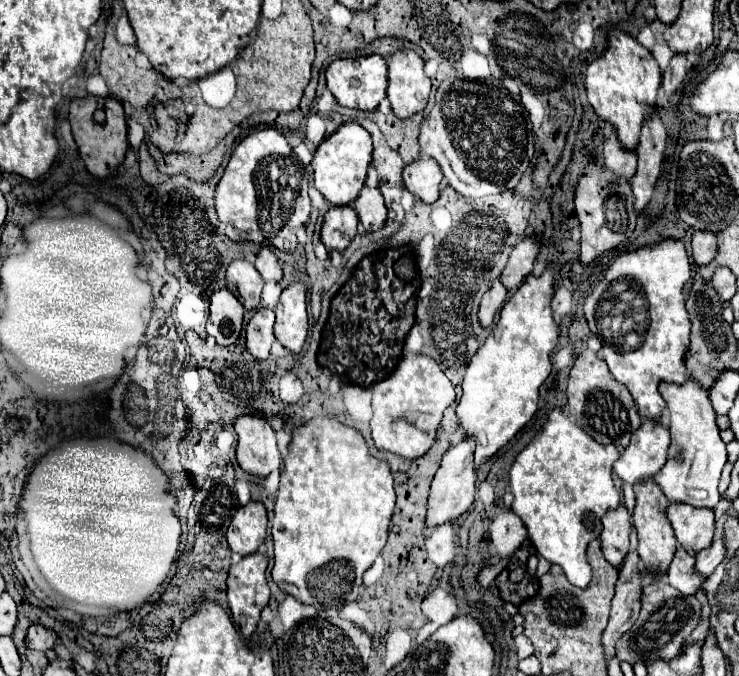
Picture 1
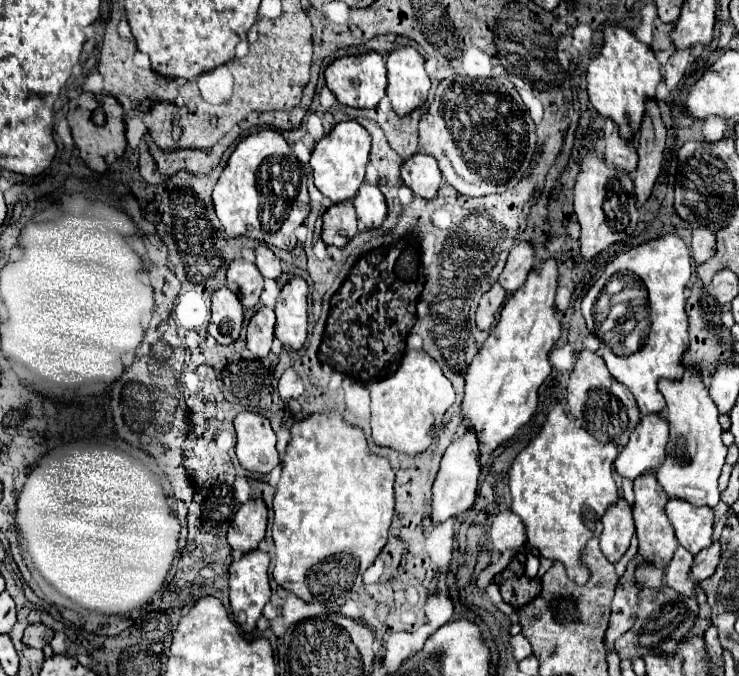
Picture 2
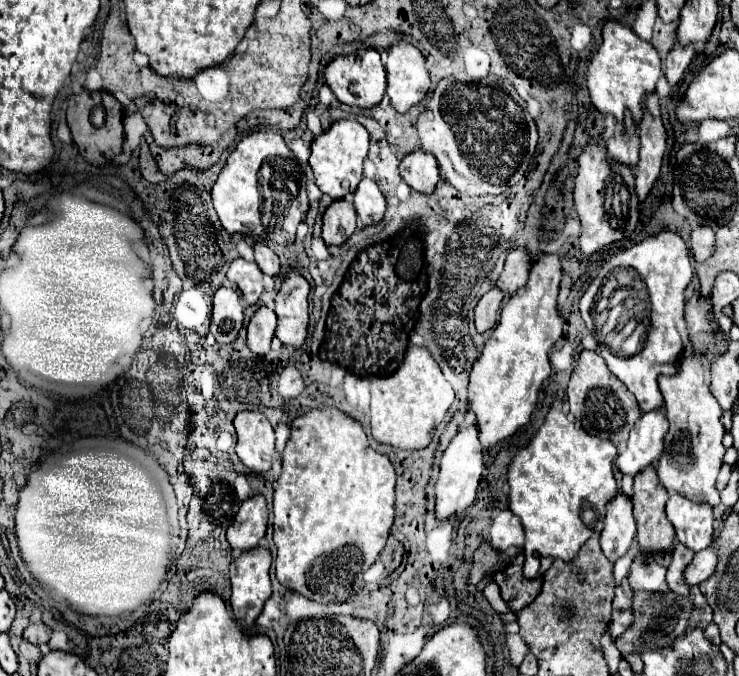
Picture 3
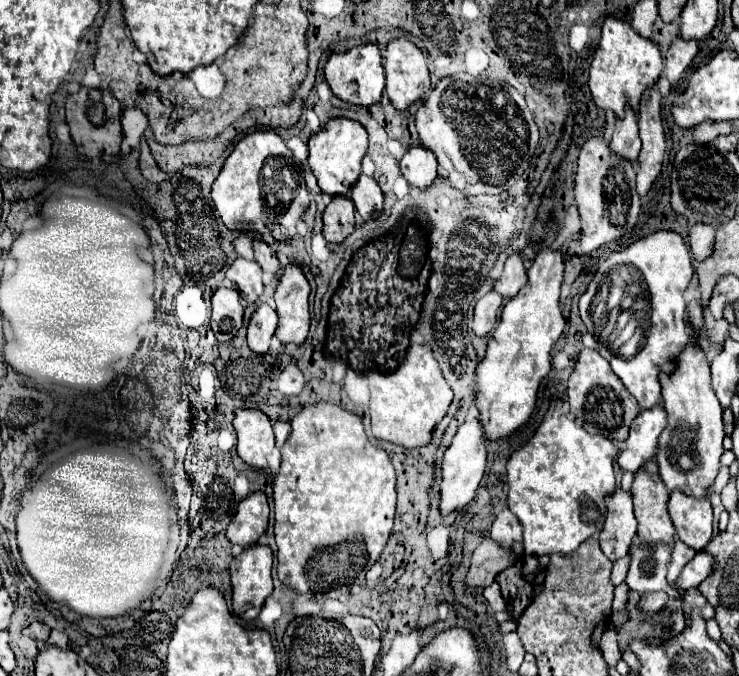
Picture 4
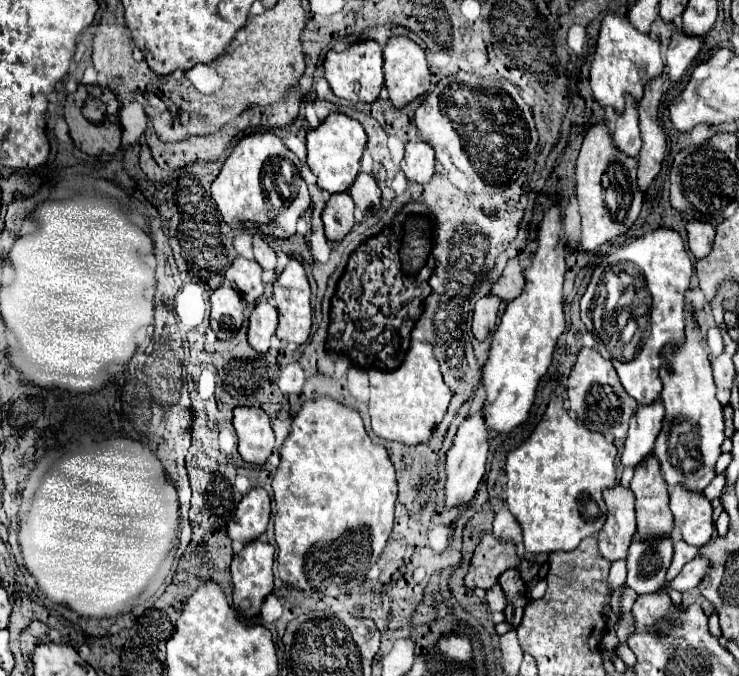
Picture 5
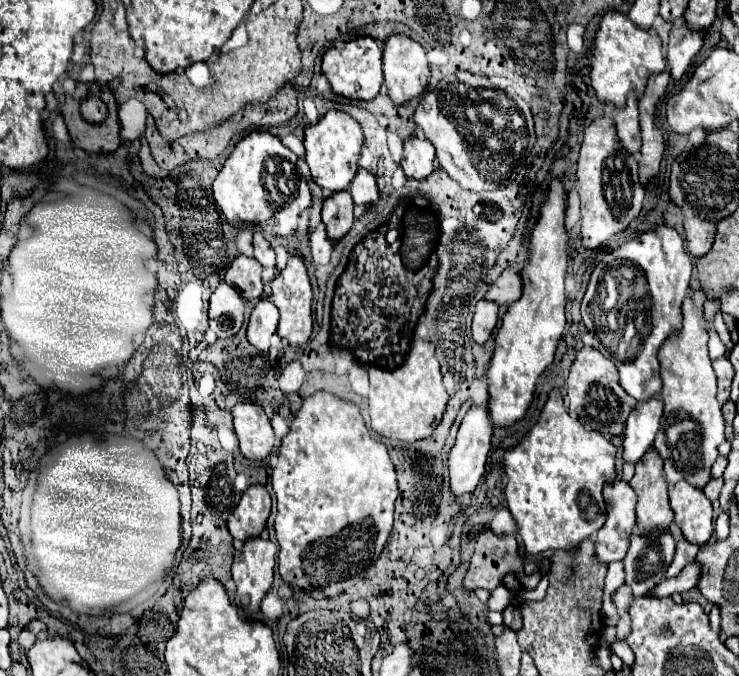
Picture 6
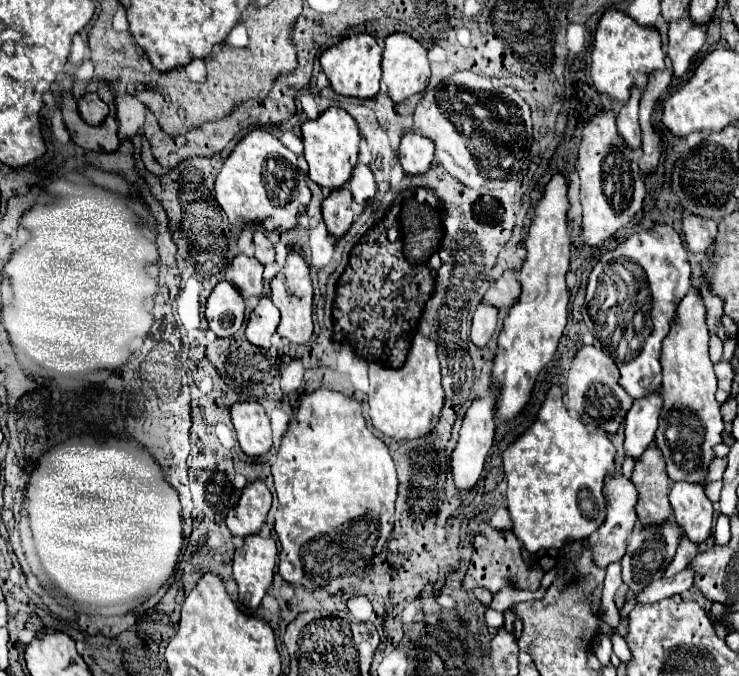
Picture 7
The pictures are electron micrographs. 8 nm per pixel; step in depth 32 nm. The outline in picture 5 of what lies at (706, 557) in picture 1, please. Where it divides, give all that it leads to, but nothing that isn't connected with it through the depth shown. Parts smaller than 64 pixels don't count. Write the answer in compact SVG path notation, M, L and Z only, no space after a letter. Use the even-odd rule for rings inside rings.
M696 556L692 562L688 562L688 564L682 568L682 572L680 572L674 580L666 582L666 586L662 586L660 592L664 592L664 594L668 594L670 590L686 592L686 590L690 590L690 588L696 588L698 582L702 580L702 576L706 574L706 568L708 568L708 562L706 562L704 558L698 558L698 556Z

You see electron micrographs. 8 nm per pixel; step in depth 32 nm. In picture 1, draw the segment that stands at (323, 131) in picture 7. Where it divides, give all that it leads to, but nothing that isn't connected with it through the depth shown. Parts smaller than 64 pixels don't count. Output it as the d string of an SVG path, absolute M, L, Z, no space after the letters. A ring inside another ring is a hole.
M358 122L342 124L334 134L324 138L314 152L312 168L314 168L314 184L330 200L334 206L350 204L358 196L364 186L364 178L368 172L368 164L372 160L372 140L370 134Z

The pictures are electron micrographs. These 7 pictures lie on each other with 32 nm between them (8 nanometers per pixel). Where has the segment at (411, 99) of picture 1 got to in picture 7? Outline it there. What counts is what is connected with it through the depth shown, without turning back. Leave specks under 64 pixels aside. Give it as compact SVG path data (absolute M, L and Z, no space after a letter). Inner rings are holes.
M406 32L386 36L382 78L394 102L404 102L416 92L422 92L430 80L430 62L426 48Z

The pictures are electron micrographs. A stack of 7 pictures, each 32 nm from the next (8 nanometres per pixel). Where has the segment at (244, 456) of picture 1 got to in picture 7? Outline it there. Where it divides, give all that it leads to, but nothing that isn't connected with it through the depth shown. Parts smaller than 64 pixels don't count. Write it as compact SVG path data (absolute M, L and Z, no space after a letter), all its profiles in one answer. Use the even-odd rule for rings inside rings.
M242 400L230 408L232 424L238 434L238 442L244 454L262 456L272 446L270 420L260 402Z

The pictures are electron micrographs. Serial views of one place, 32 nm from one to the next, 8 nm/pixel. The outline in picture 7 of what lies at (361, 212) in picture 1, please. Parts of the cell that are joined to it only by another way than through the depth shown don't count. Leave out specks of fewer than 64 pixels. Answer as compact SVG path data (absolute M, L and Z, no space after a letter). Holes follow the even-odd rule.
M358 164L354 168L352 180L348 182L348 188L350 188L350 192L358 204L372 202L376 196L376 182L374 182L374 174L372 174L370 166Z

